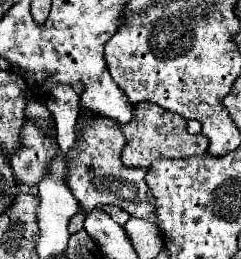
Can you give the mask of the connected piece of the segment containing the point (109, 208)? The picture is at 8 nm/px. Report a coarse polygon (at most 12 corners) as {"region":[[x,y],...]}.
{"region":[[105,205],[103,211],[107,213],[115,223],[125,227],[125,223],[131,219],[127,211]]}

